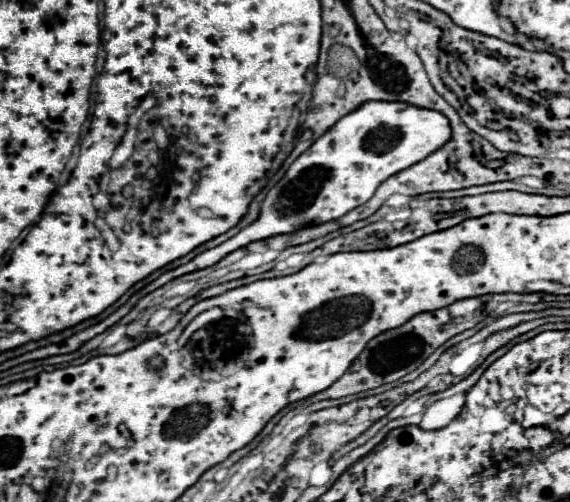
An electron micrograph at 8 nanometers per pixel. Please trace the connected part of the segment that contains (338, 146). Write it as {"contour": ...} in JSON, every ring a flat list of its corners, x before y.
{"contour":[[364,102,358,106,354,112,342,116,324,136,320,136,304,154,300,154,284,178,266,194,266,200,262,202,260,216,256,222,240,230,236,236,226,240,224,244,206,250,198,254,194,260,190,260,184,266,178,266,174,270,168,270,160,274,154,282,144,286,140,292,136,292,124,306,120,306,116,312,112,312,106,320,70,336,64,344,50,344,44,348,38,348,34,352,24,354,18,364,22,362,32,362,32,360,42,360,48,356,56,354,70,354,76,352,82,344,92,340,94,336,102,334,110,326,114,326,122,316,130,312,130,308,146,294,154,292,156,288,168,284,170,280,214,266,218,260,222,260,226,254,244,248,250,242,264,240,276,234,290,234,302,226,308,224,324,224,330,220,336,220,344,216,346,212,362,206,372,198,376,188,396,172,424,160,432,152,440,150,446,142,452,138,452,128,450,122,444,114,428,108,418,108,406,102]]}

